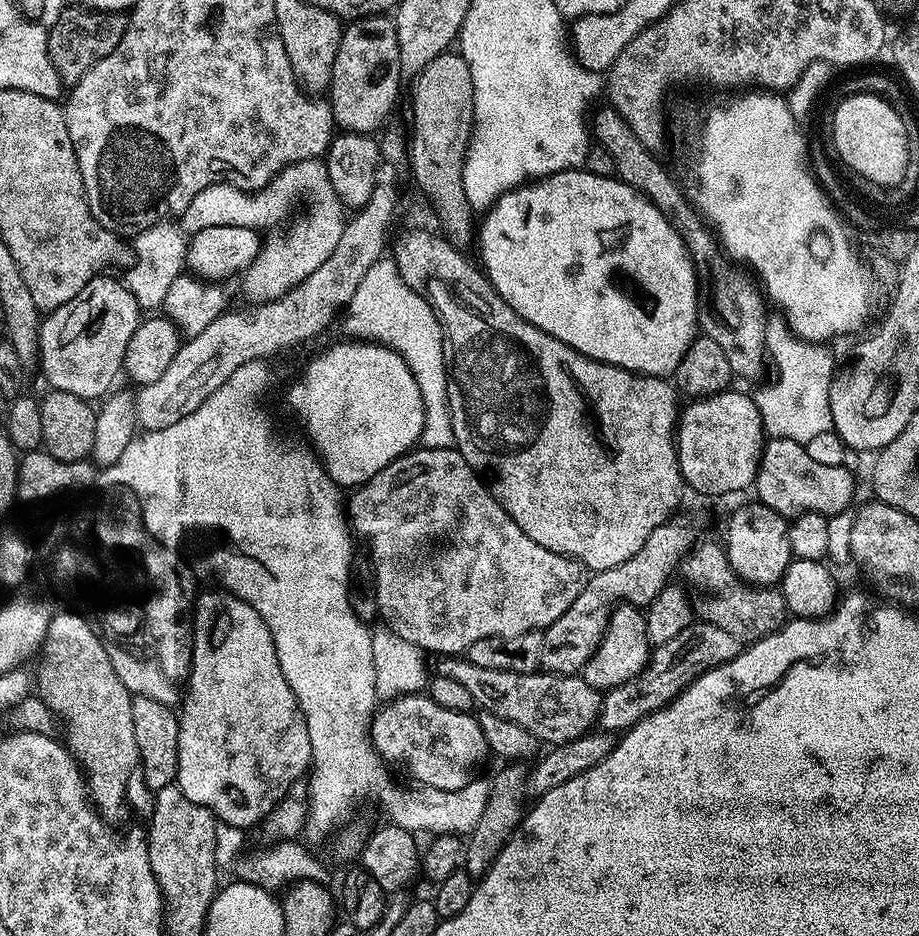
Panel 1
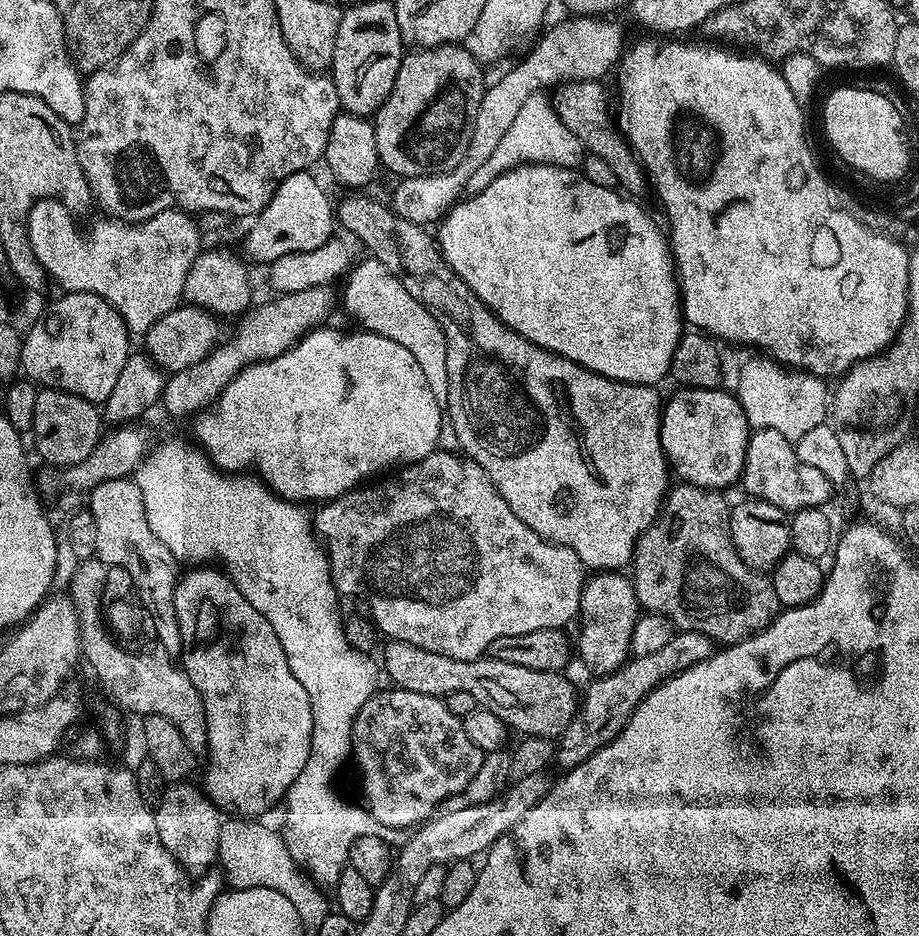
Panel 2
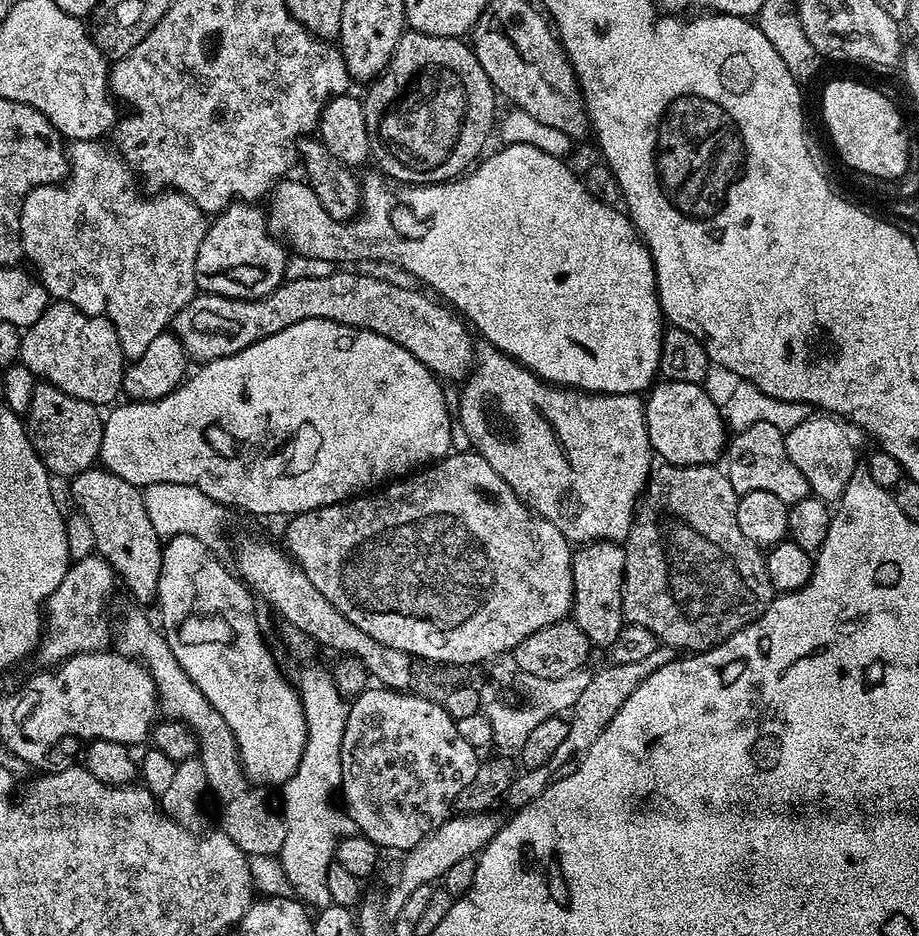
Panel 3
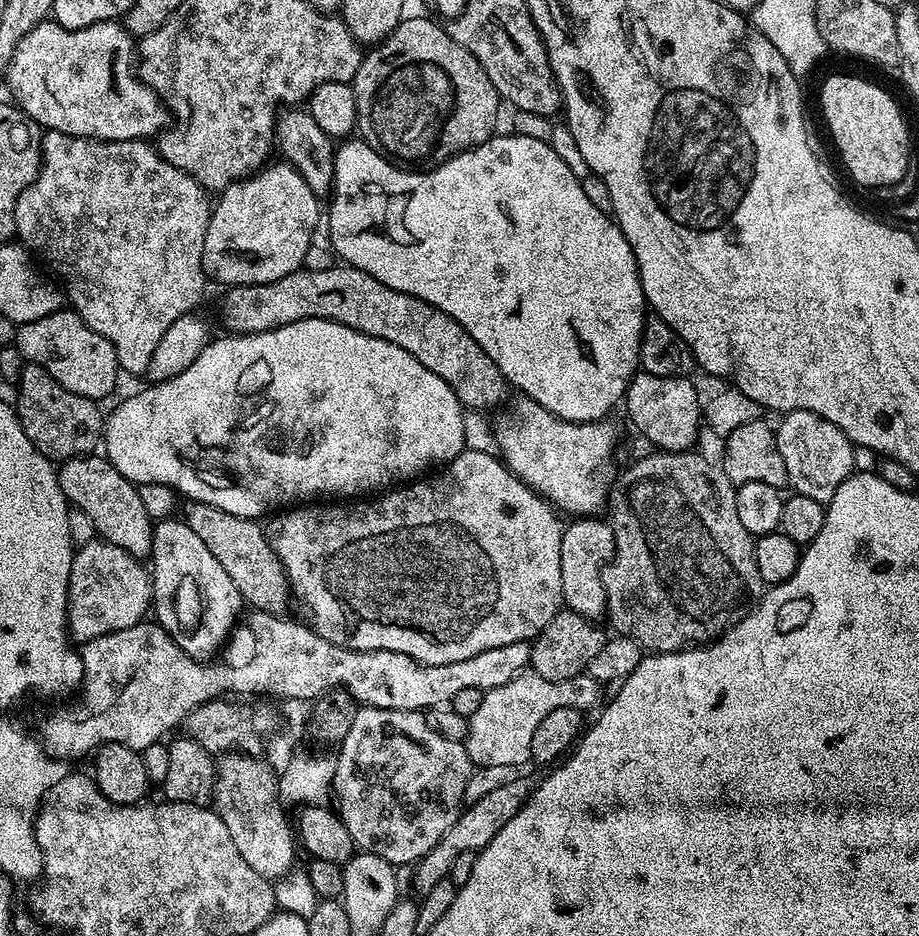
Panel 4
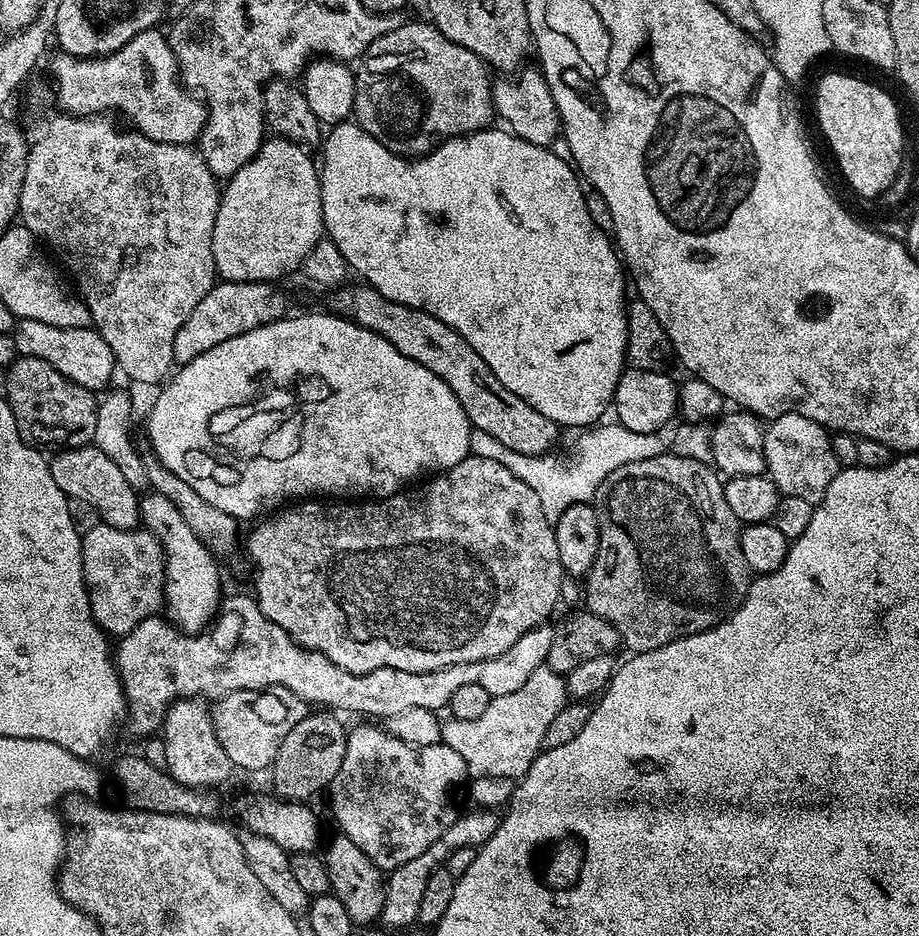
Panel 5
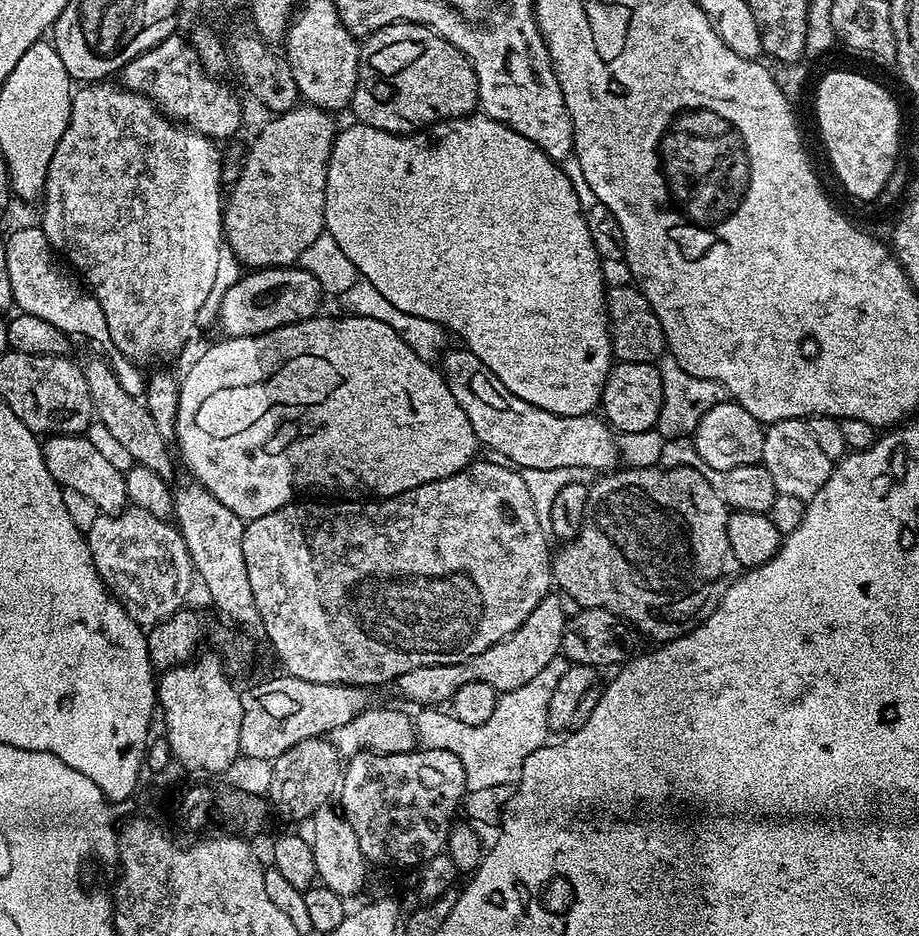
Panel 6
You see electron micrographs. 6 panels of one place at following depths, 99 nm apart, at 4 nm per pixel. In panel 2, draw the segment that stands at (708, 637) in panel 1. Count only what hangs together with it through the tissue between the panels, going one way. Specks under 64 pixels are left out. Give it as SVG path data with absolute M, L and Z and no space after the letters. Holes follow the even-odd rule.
M677 631L654 654L642 654L629 659L618 670L609 676L596 676L588 689L583 689L578 700L578 707L570 726L558 738L556 744L555 763L561 764L561 769L567 770L578 766L602 746L606 746L626 726L626 722L634 714L634 710L641 704L659 684L666 683L671 676L682 674L690 670L690 666L698 666L706 658L710 658L714 651L714 642L706 638L706 634L697 632Z

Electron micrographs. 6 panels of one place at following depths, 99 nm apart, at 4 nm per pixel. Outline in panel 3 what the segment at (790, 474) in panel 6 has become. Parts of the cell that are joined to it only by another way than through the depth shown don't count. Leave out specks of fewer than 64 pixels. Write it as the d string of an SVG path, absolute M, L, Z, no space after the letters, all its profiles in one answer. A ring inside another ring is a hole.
M812 414L807 420L798 422L798 426L791 428L784 437L784 449L790 462L802 470L802 478L806 478L811 495L825 502L839 501L857 475L856 444L847 427L847 423L831 414Z

